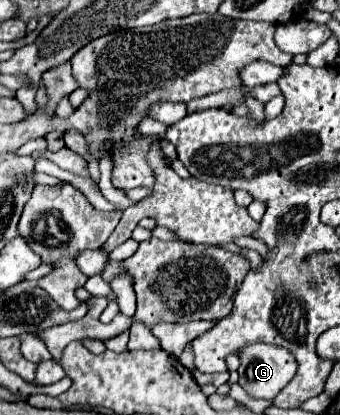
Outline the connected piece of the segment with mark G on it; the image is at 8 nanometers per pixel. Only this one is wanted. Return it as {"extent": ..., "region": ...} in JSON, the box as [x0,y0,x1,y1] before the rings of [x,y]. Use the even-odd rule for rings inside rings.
{"extent":[238,343,296,399],"region":[[[252,343],[240,351],[238,383],[252,399],[276,397],[296,373],[296,359],[282,347]]]}

